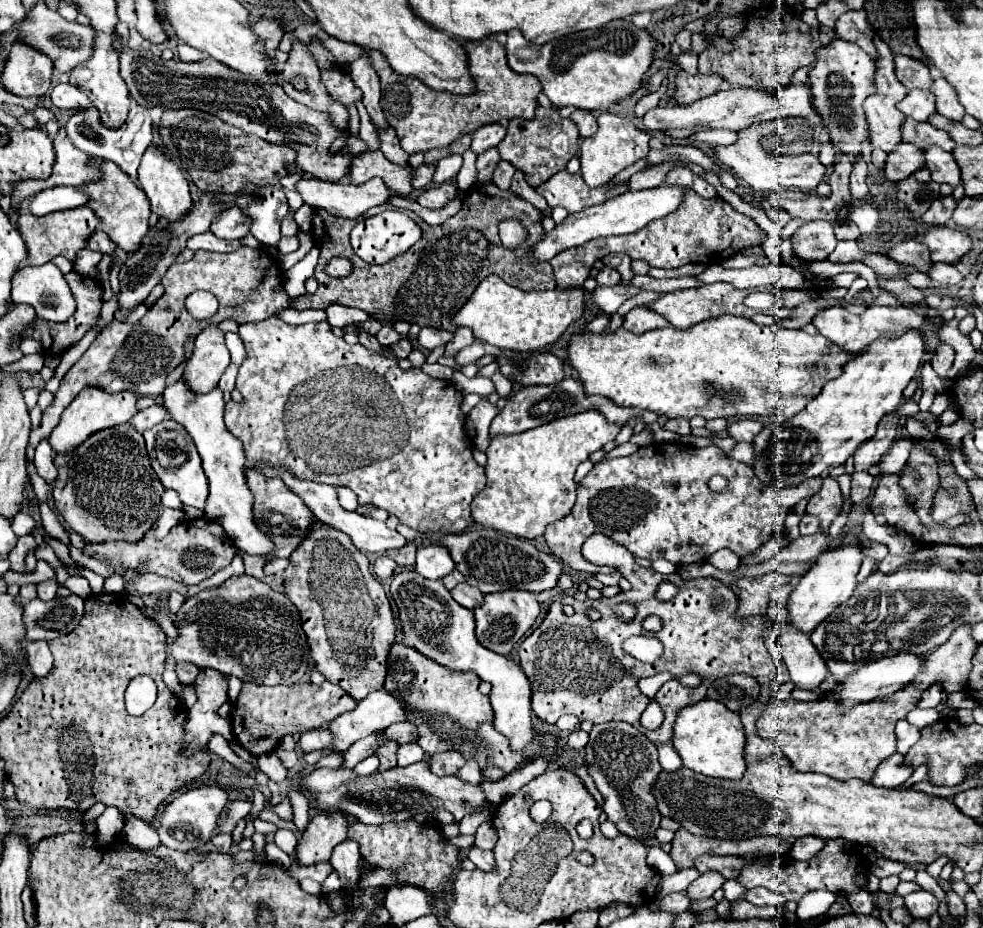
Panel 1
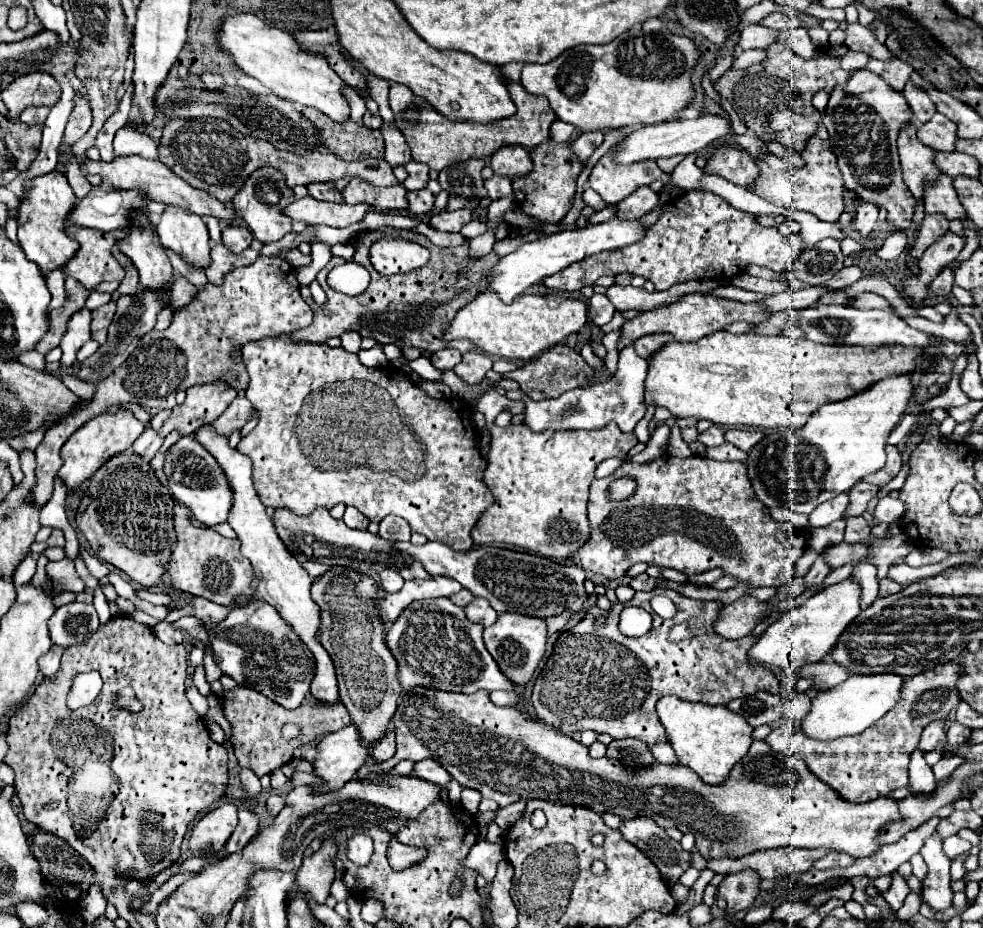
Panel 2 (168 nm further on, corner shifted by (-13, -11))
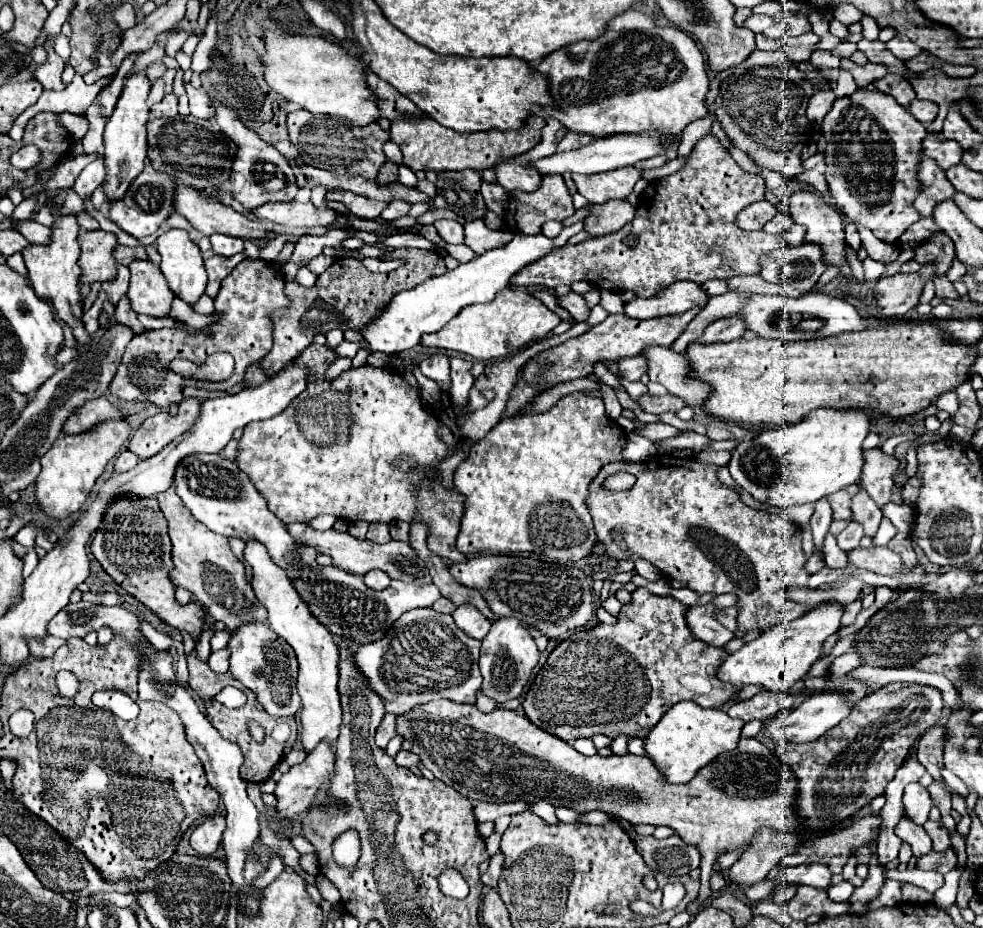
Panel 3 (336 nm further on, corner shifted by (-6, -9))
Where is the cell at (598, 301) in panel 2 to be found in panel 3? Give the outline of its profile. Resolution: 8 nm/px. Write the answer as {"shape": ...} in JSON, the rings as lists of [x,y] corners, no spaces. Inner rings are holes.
{"shape":[[[569,292],[567,296],[557,296],[557,304],[561,308],[565,308],[577,322],[585,322],[587,316],[589,316],[589,310],[587,310],[585,300],[581,300],[581,298],[583,298],[581,294]]]}

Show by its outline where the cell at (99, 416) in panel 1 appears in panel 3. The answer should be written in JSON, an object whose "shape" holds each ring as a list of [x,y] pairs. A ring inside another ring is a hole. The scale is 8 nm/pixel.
{"shape":[[[107,420],[105,424],[99,424],[91,432],[83,432],[81,436],[61,436],[61,440],[55,440],[53,448],[41,458],[41,476],[35,482],[35,502],[39,508],[55,520],[67,518],[73,512],[81,510],[85,504],[93,484],[97,478],[105,472],[105,466],[111,458],[115,458],[121,452],[121,446],[129,438],[129,424],[127,420]]]}

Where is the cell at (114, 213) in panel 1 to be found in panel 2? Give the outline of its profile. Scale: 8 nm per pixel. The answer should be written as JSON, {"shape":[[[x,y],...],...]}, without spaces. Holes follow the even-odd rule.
{"shape":[[[144,214],[144,230],[128,230],[126,238],[118,240],[116,244],[138,268],[140,284],[144,288],[168,288],[168,284],[174,280],[164,246],[154,242],[154,228],[148,220],[148,214]]]}

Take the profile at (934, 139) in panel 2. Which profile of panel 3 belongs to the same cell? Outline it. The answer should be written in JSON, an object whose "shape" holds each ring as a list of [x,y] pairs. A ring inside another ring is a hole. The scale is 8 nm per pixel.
{"shape":[[[933,134],[923,140],[923,154],[935,160],[943,172],[961,162],[961,152],[963,150],[955,140],[937,140]]]}

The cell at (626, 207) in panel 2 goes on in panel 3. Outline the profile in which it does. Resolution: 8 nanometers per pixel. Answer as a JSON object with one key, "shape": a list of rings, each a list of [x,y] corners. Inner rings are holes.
{"shape":[[[611,200],[601,206],[591,206],[589,214],[585,216],[585,232],[591,236],[605,236],[613,234],[619,228],[623,228],[627,222],[633,220],[635,206],[631,206],[625,200]]]}

